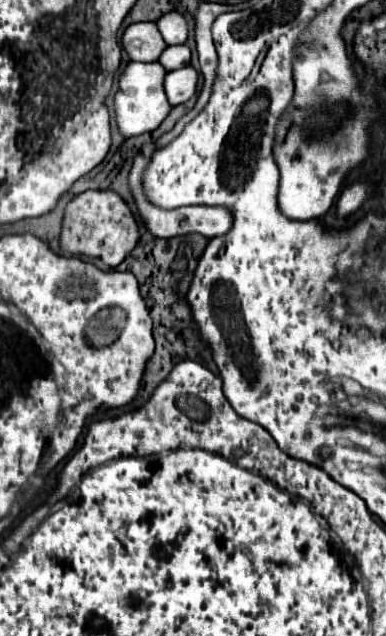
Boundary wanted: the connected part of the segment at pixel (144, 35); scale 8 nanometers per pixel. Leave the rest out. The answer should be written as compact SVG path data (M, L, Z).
M136 22L130 24L122 36L122 48L128 52L130 60L154 62L166 50L166 42L156 26L156 22Z

